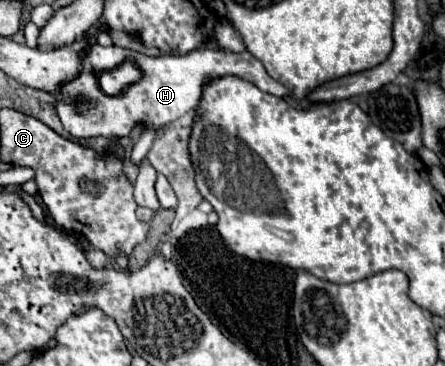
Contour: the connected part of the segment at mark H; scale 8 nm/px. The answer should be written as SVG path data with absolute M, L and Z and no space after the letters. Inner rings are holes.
M91 45L83 59L81 75L75 81L69 81L67 85L63 85L63 89L55 95L59 101L57 113L59 113L59 119L63 121L63 127L77 139L97 137L97 135L119 139L119 137L127 137L135 125L143 125L143 127L153 125L153 127L161 129L165 125L179 121L183 115L193 113L203 97L203 87L207 83L227 77L227 75L247 79L247 81L255 83L261 91L277 95L277 97L289 95L289 91L283 85L279 85L279 81L275 81L265 71L261 61L257 57L253 57L249 51L233 53L233 51L225 51L217 45L209 45L209 47L201 47L201 49L195 49L185 55L165 55L163 53L159 57L147 57L137 51L121 49L115 45L111 45L111 47ZM129 57L135 59L137 67L143 71L143 77L137 83L129 85L119 97L105 95L99 89L97 75L101 71L119 67Z

